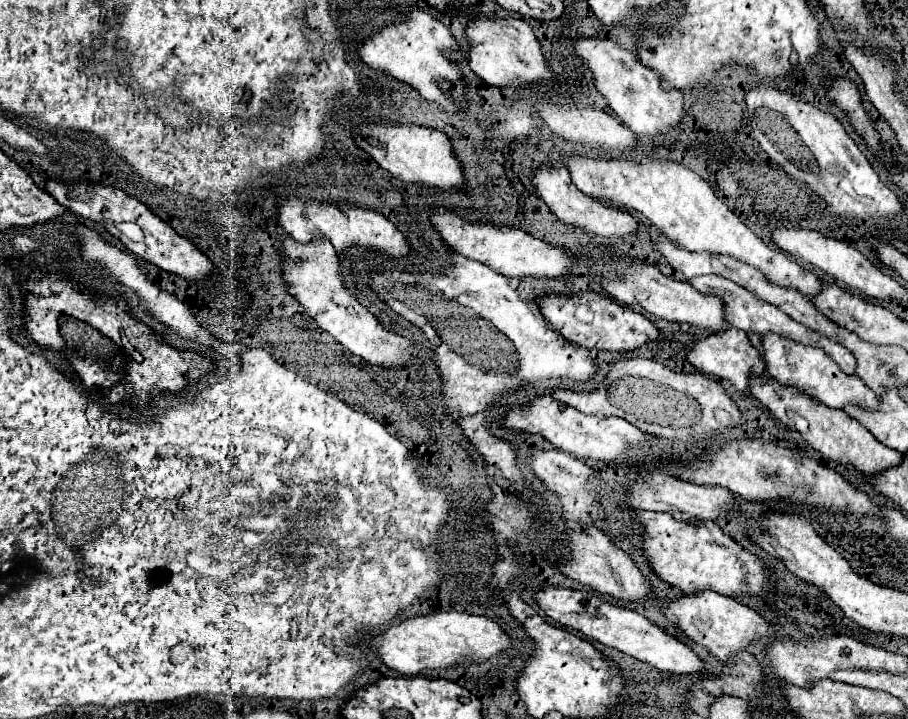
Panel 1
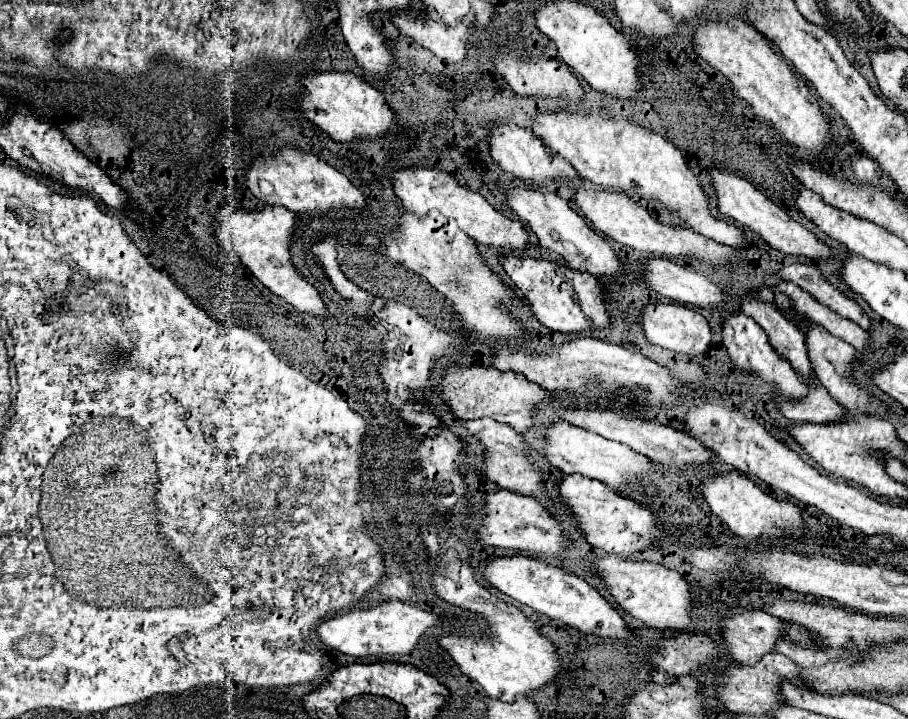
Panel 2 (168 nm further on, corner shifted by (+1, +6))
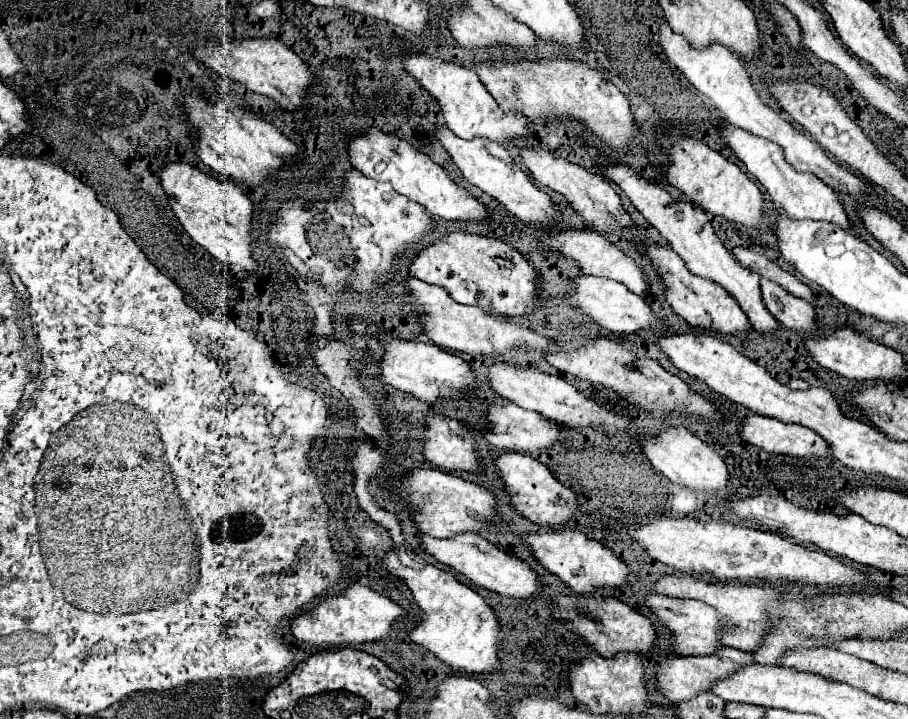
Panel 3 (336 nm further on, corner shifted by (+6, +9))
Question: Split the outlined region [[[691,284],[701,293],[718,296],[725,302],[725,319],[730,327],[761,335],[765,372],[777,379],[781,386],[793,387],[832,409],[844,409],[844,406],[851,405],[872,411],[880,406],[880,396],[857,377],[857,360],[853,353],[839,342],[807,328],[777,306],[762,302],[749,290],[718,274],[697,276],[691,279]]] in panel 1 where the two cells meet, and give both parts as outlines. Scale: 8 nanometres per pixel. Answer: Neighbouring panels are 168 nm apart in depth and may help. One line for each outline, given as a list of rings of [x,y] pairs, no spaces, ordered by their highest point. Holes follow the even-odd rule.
[[[707,274],[691,279],[691,284],[693,284],[694,289],[701,291],[701,293],[718,296],[721,298],[721,301],[725,302],[725,319],[730,324],[730,327],[744,330],[746,333],[753,331],[753,333],[761,336],[765,335],[765,333],[779,334],[782,338],[804,344],[804,346],[821,348],[821,350],[825,351],[825,354],[838,364],[841,371],[844,371],[847,375],[856,375],[857,360],[848,348],[807,328],[807,326],[797,322],[797,320],[793,320],[788,314],[779,310],[777,306],[773,306],[768,302],[762,302],[754,294],[751,294],[749,290],[742,288],[735,282],[722,278],[718,274]]]
[[[765,333],[761,336],[761,344],[765,372],[773,379],[777,379],[781,386],[793,387],[794,390],[801,391],[814,398],[816,402],[832,409],[844,409],[844,406],[851,405],[858,409],[872,411],[880,406],[878,394],[874,394],[873,390],[857,375],[847,375],[841,371],[838,364],[821,348],[804,346],[774,333]]]

